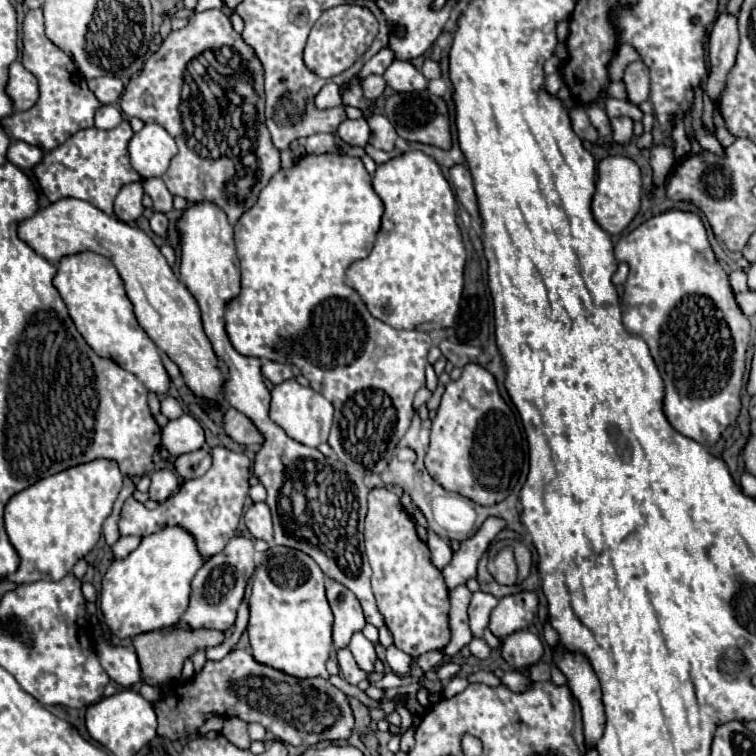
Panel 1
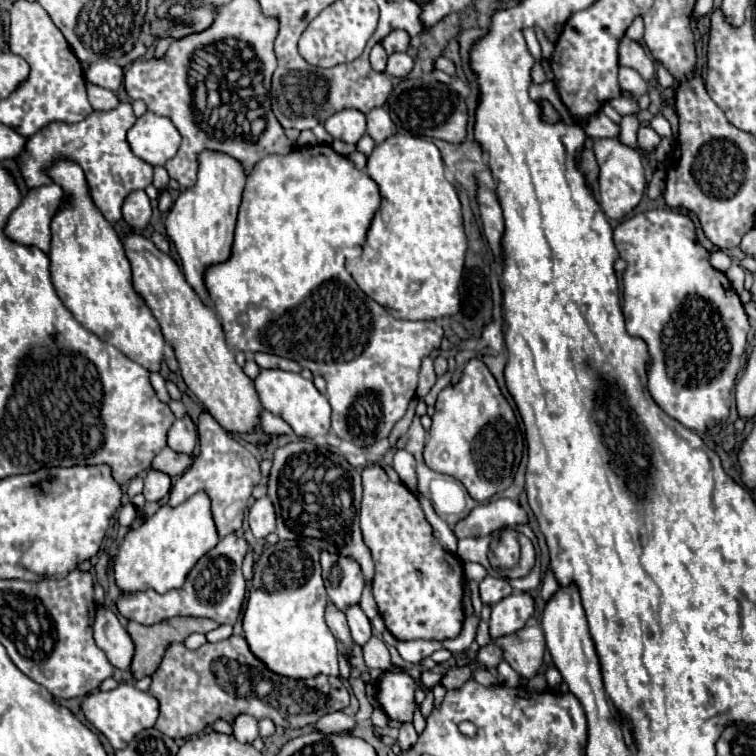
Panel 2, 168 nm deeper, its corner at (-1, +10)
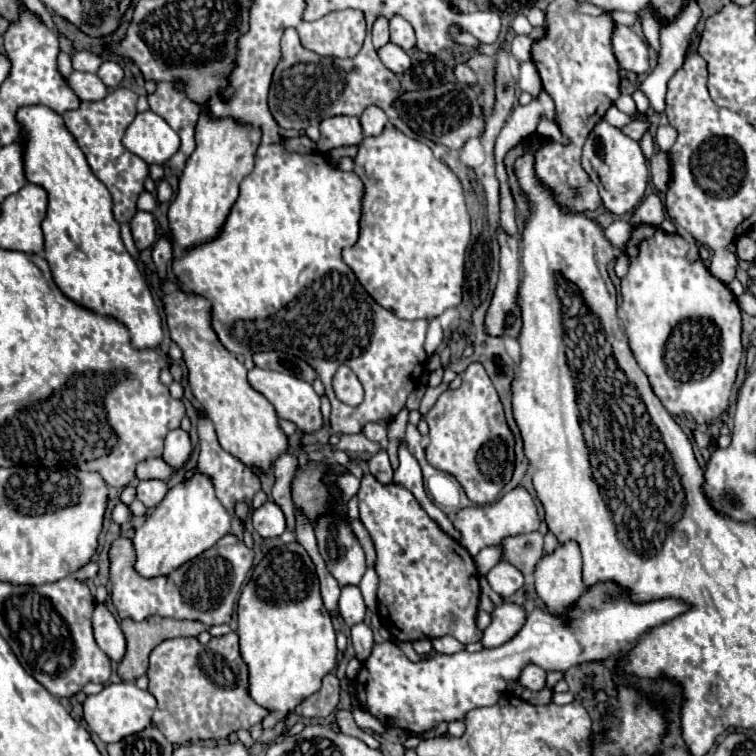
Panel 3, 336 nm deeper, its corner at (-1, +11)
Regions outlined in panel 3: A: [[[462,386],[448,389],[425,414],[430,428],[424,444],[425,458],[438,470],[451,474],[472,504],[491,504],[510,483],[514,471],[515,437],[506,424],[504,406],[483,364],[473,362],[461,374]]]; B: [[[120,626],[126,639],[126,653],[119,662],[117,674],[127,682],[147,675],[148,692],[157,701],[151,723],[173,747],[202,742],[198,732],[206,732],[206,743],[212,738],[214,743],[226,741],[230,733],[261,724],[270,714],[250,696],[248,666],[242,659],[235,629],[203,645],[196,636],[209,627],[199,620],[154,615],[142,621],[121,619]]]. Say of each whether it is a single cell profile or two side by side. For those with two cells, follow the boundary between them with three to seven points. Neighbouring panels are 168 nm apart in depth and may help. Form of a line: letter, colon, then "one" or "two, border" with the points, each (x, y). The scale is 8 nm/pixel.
A: one
B: two, border (195, 637), (179, 636), (164, 639), (148, 656), (147, 674)

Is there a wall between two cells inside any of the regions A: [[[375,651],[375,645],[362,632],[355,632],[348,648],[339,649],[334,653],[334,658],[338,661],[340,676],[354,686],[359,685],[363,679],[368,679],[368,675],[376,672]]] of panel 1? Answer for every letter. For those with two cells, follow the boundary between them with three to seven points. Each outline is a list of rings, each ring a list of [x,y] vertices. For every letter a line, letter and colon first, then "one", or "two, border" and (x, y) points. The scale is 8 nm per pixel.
A: two, border (348, 647), (354, 661), (367, 676)

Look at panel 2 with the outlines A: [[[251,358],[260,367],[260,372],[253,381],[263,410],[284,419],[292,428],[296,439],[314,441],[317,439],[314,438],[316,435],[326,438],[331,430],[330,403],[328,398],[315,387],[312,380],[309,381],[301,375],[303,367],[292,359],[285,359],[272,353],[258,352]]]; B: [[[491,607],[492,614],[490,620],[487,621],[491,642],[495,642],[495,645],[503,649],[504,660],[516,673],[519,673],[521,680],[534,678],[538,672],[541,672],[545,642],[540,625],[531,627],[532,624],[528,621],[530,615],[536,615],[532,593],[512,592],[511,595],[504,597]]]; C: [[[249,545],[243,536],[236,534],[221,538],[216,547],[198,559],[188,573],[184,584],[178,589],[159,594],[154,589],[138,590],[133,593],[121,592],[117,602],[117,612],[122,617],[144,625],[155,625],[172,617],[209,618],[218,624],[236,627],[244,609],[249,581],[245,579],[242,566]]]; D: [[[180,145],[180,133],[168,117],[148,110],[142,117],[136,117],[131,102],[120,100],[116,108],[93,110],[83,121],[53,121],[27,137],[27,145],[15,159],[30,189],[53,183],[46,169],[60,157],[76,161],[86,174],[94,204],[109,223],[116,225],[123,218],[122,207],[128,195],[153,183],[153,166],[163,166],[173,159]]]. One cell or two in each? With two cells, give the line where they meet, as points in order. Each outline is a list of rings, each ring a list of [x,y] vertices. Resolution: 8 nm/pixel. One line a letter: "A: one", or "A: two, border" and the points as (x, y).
A: two, border (260, 370), (262, 368), (278, 368), (299, 373)
B: two, border (529, 624), (524, 625), (511, 634), (500, 636), (494, 641)
C: one
D: two, border (137, 117), (126, 132), (127, 144), (137, 156), (153, 165)

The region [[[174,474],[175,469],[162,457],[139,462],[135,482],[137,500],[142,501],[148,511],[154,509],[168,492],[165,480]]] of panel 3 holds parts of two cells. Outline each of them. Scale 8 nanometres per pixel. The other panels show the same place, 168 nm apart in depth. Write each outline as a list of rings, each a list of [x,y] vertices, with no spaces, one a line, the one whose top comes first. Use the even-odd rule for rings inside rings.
[[[152,458],[139,462],[136,468],[136,481],[139,480],[168,480],[175,474],[175,469],[164,458]]]
[[[159,479],[136,481],[135,488],[137,500],[142,501],[148,511],[158,506],[168,492],[165,480]]]

